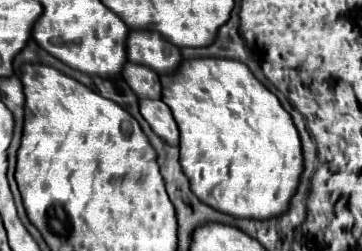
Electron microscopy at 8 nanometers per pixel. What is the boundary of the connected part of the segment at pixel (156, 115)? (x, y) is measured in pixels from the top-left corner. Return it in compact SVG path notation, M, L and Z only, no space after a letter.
M140 99L140 113L150 123L152 131L162 137L168 145L178 145L178 127L172 117L172 111L164 101Z

